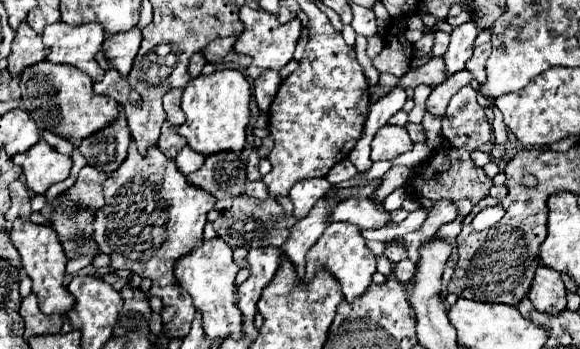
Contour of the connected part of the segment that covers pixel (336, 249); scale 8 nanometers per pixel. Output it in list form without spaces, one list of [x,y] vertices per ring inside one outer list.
[[[331,223],[325,229],[325,233],[319,237],[317,245],[313,245],[313,249],[309,249],[305,281],[309,281],[315,275],[317,269],[327,269],[339,281],[345,299],[353,301],[355,297],[359,297],[371,285],[371,275],[375,273],[375,263],[377,263],[377,257],[367,247],[365,239],[361,235],[361,229],[357,225],[351,225],[351,223]]]

